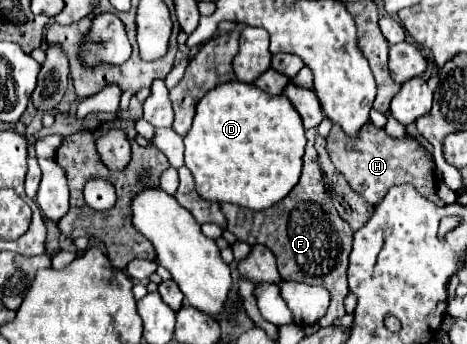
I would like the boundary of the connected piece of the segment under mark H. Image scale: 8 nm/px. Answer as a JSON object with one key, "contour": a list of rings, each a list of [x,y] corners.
{"contour":[[[368,122],[360,130],[358,138],[350,138],[338,126],[334,126],[330,130],[326,150],[330,154],[332,164],[346,178],[350,188],[372,206],[378,206],[382,202],[388,188],[392,188],[396,184],[406,184],[406,182],[412,184],[424,198],[428,198],[432,202],[440,202],[434,192],[436,180],[432,174],[432,168],[434,168],[432,154],[422,150],[418,140],[414,140],[414,138],[406,138],[406,140],[390,138],[384,130],[376,128],[372,122]]]}

